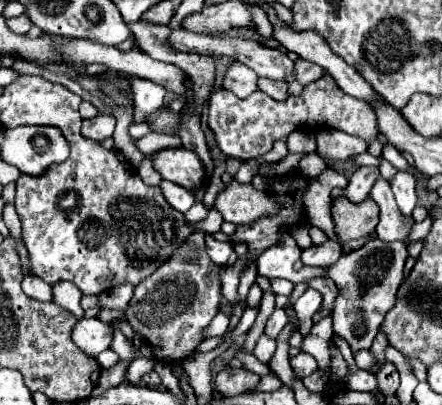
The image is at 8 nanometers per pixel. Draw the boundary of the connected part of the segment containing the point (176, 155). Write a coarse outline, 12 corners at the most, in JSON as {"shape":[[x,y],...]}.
{"shape":[[185,147],[161,149],[153,167],[163,179],[189,191],[205,169]]}

